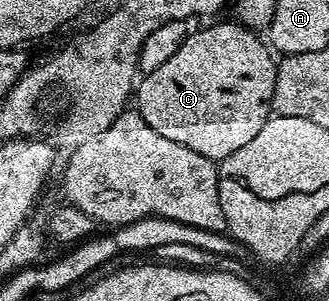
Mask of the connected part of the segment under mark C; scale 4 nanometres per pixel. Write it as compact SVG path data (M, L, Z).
M236 20L217 22L194 34L193 31L186 33L175 56L140 79L135 90L137 113L151 124L151 128L155 128L155 132L159 132L159 136L167 136L167 140L175 140L175 144L183 144L191 148L191 152L199 152L199 156L214 160L231 156L231 152L250 142L271 117L277 62L270 47L257 38L260 38L258 31L248 30Z

